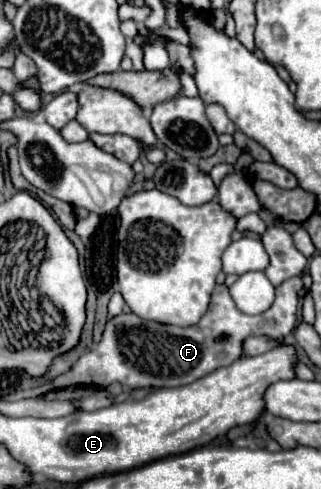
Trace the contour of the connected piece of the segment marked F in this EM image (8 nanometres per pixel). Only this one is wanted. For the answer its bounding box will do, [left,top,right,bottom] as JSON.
[18,277,302,397]

